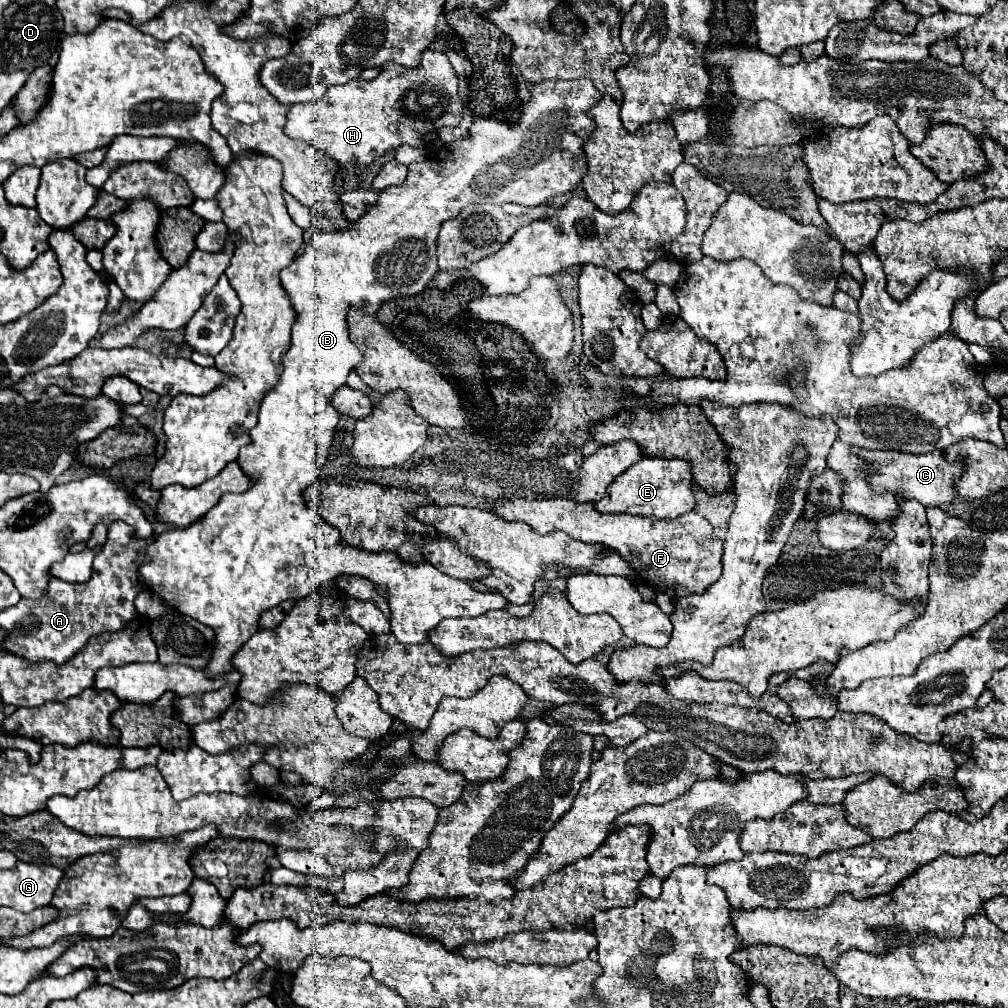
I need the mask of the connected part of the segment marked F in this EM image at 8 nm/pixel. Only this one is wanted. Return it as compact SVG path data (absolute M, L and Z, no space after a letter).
M548 498L548 500L512 500L512 502L496 502L496 514L504 520L520 520L532 526L538 534L550 534L554 530L564 530L568 536L582 540L586 544L606 544L608 548L620 552L636 570L636 574L652 586L656 592L664 592L670 598L678 600L688 594L706 592L720 574L722 574L722 540L712 536L714 528L708 520L704 520L696 512L688 512L678 518L642 518L632 514L600 514L594 502L574 502L568 498Z

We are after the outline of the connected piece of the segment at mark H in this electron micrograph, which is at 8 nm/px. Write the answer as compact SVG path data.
M424 50L420 66L416 68L388 62L370 82L356 78L348 84L328 88L318 100L294 104L288 112L284 132L290 138L316 146L332 160L340 162L340 166L370 164L384 152L402 144L422 148L428 132L434 134L442 126L456 126L464 110L458 82L458 74L444 52Z

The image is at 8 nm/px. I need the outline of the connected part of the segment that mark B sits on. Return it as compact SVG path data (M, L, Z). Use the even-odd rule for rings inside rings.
M580 78L580 80L570 80L570 82L554 82L554 80L548 80L548 82L540 82L534 86L532 90L532 96L530 100L522 102L520 106L520 118L518 122L504 122L500 120L496 114L492 116L476 116L474 122L472 122L472 128L470 128L470 138L466 140L456 141L450 145L444 146L440 149L434 158L428 158L424 162L418 162L418 164L410 164L408 166L408 178L402 186L392 186L392 188L386 188L380 192L376 204L372 208L368 208L368 212L364 216L360 216L360 220L356 220L352 224L352 228L348 230L336 230L336 232L322 232L314 233L311 241L306 245L304 254L294 258L294 262L284 268L280 272L280 282L282 282L282 288L286 290L286 296L290 298L292 302L292 308L296 312L296 322L292 326L292 344L290 344L290 350L282 356L282 364L284 364L284 374L280 376L278 384L268 390L262 398L262 404L260 404L260 412L258 412L258 424L250 430L250 438L252 438L252 444L248 448L240 448L240 456L238 456L238 464L244 468L244 472L248 476L254 478L254 486L252 490L246 490L244 494L224 494L220 498L220 502L198 522L194 522L192 526L188 528L178 528L178 530L170 530L170 532L162 532L152 544L148 544L142 554L138 556L138 570L146 582L148 588L152 588L152 592L156 592L158 596L162 596L164 600L168 600L168 604L172 604L174 608L178 608L182 614L188 614L190 618L194 620L200 620L202 624L208 624L214 632L216 632L216 648L212 652L212 664L208 664L206 672L208 676L216 676L216 674L226 674L232 668L232 656L240 650L240 646L252 636L258 632L258 618L262 612L278 606L280 602L284 600L300 600L308 594L312 594L316 588L320 586L328 586L330 580L334 580L336 576L342 576L342 574L354 574L354 576L364 576L368 580L372 580L374 584L382 584L388 588L388 602L390 602L390 610L392 610L392 618L390 618L390 630L392 634L396 636L396 640L400 644L422 644L428 636L428 632L432 628L438 626L440 620L444 618L462 618L462 616L480 616L488 610L494 610L494 608L506 608L508 606L508 600L504 600L504 596L500 594L494 594L494 592L478 592L474 590L470 584L466 584L464 580L456 580L456 578L450 578L450 576L444 576L438 568L432 568L432 564L424 562L424 564L404 564L404 560L400 560L400 556L396 556L396 552L368 552L368 550L362 550L362 548L352 548L348 544L344 544L340 540L340 532L336 532L336 526L328 524L324 518L320 518L318 514L312 514L306 500L304 500L304 488L308 488L310 484L316 482L326 458L328 458L328 448L332 446L332 440L334 440L334 430L336 430L336 424L340 420L340 412L336 412L334 406L330 406L330 400L332 400L332 394L342 388L346 384L346 378L350 374L350 370L354 370L358 366L358 362L362 360L362 352L350 342L348 338L348 322L346 322L346 314L350 308L358 308L366 314L376 314L380 304L386 302L386 300L392 300L392 298L400 298L400 296L414 296L418 292L422 292L434 278L434 274L438 272L438 264L436 264L436 238L438 238L438 232L440 232L440 226L444 220L450 220L454 216L458 216L458 210L462 210L464 206L468 204L506 204L512 196L514 196L514 186L516 186L516 204L522 204L522 206L538 206L546 200L552 200L560 194L566 194L570 192L576 184L582 182L584 174L586 174L586 160L584 160L584 152L582 152L582 144L584 140L588 138L588 134L592 132L594 124L592 124L592 118L586 114L586 110L596 104L596 100L600 100L600 92L594 88L594 84L588 80L588 78Z

